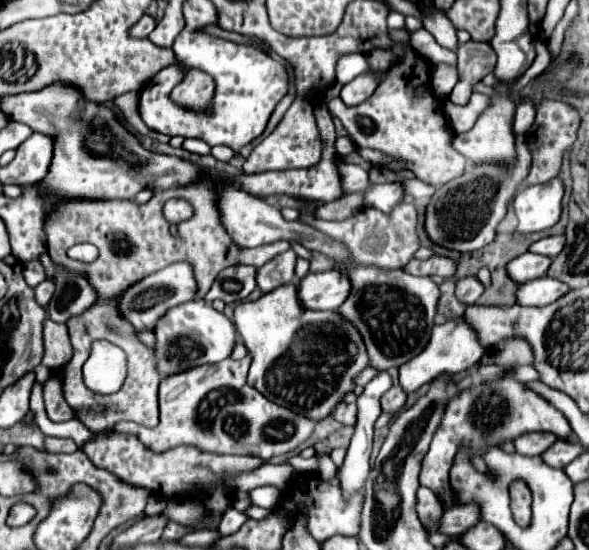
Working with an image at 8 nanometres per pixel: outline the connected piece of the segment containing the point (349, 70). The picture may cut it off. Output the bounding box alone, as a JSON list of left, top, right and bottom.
[336,53,368,85]

